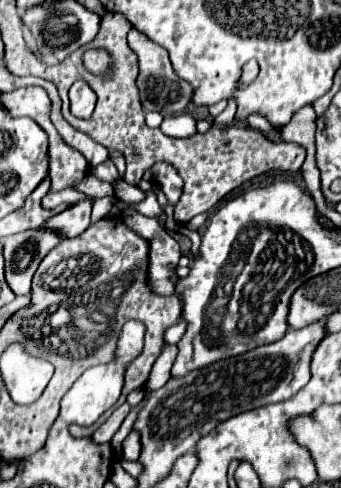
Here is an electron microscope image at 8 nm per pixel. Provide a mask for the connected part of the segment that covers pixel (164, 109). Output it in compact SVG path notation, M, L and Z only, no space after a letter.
M135 28L129 32L129 46L131 50L139 56L139 78L137 78L137 88L141 94L141 104L145 110L157 110L163 116L171 116L177 112L183 112L187 104L193 100L193 88L181 80L169 60L169 54L165 48L149 40L145 34L141 34Z

